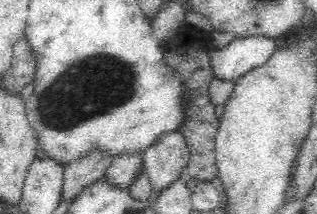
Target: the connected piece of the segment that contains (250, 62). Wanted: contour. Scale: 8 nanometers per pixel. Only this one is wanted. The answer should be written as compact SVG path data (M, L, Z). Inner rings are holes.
M255 35L237 37L221 49L208 45L205 50L211 58L216 78L236 80L269 61L273 52L277 51L277 42L273 37Z

